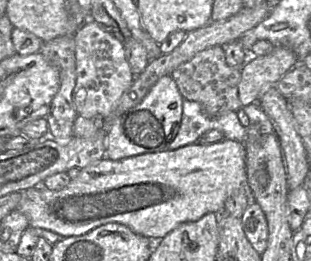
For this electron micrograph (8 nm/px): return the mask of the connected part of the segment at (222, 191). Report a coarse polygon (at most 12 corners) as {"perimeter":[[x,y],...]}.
{"perimeter":[[197,142],[81,168],[22,192],[62,238],[111,222],[160,240],[224,212],[244,142]]}

